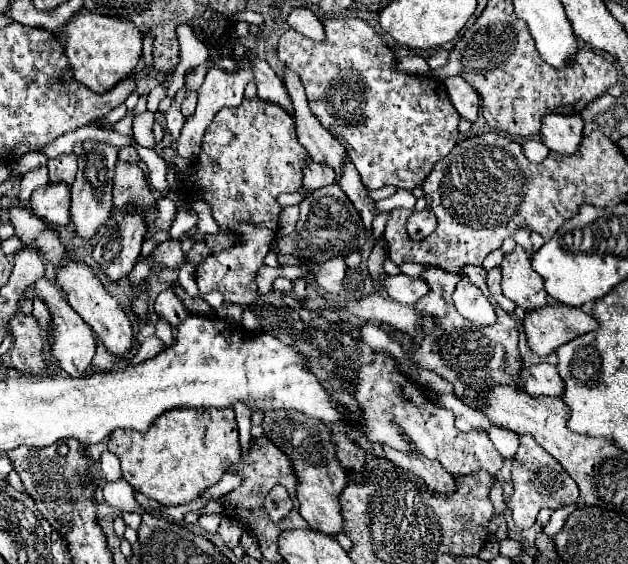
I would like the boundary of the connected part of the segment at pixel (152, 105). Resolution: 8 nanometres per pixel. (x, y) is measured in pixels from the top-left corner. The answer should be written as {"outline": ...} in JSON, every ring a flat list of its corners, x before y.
{"outline":[[172,68,170,72,159,72,157,76,158,85,148,94,147,97,147,110,150,112,158,111,159,103,166,97,166,78,174,72,175,68]]}

